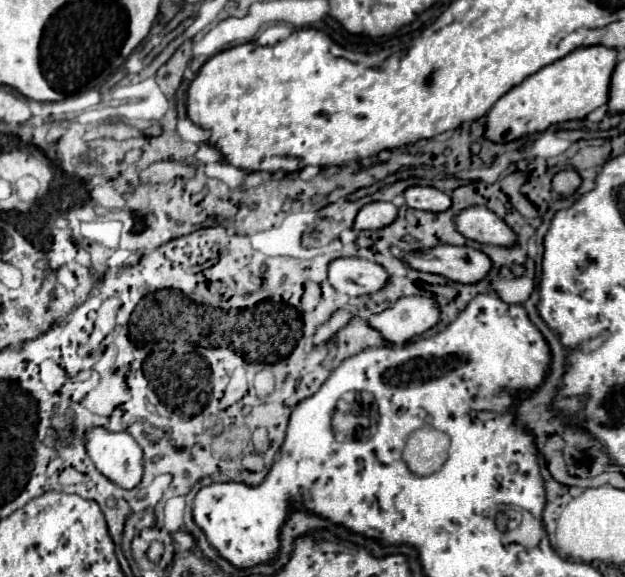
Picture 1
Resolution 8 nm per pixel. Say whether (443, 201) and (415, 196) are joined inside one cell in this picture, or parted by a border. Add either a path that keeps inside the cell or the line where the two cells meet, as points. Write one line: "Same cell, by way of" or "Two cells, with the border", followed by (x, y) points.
Same cell, by way of (434, 199)

